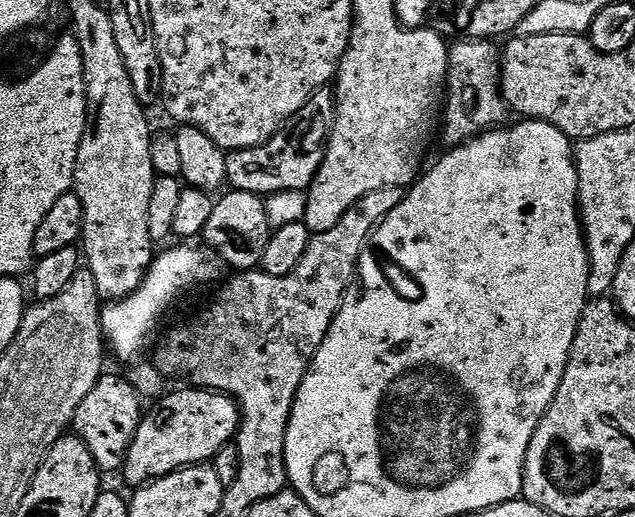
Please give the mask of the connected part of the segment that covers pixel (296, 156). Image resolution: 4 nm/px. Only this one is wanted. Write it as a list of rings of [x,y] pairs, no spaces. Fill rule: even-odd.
[[[317,99],[308,101],[301,110],[299,114],[299,121],[302,121],[301,129],[286,128],[256,148],[232,150],[226,156],[226,182],[233,189],[258,195],[279,192],[301,193],[308,190],[325,158],[325,147],[334,119],[330,102],[328,105],[325,101],[319,101]]]

